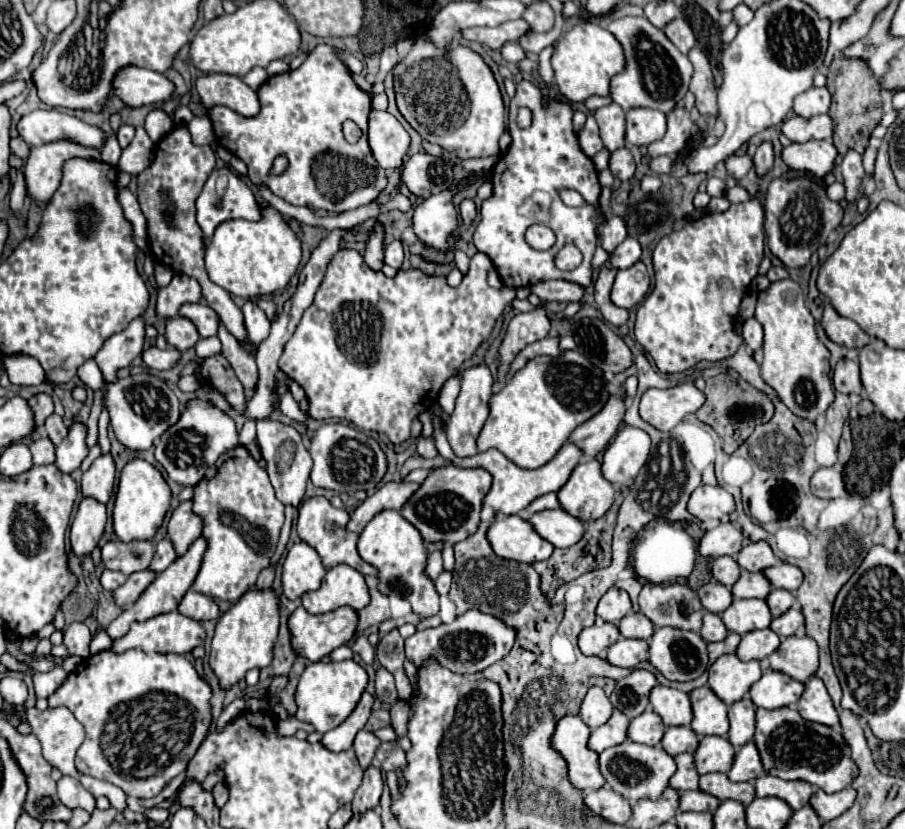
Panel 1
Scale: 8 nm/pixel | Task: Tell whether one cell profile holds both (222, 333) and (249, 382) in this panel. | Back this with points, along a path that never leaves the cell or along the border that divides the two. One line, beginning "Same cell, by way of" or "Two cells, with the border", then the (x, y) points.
Same cell, by way of (235, 358)

